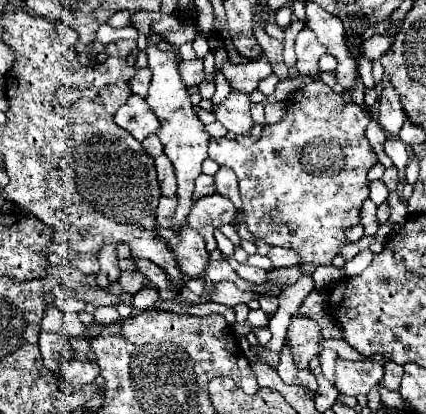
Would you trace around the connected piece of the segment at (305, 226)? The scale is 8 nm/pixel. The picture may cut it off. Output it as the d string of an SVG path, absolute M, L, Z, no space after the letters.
M303 27L301 33L297 35L295 51L297 51L297 71L301 75L311 77L313 81L293 93L293 97L287 101L283 119L275 125L263 127L261 139L249 149L225 137L211 139L209 159L213 159L221 167L229 167L237 175L249 231L269 245L295 249L301 255L299 267L305 273L313 273L315 267L319 265L331 265L331 259L339 253L339 247L347 241L343 229L359 223L361 205L369 197L367 171L377 163L377 157L365 139L365 127L371 123L367 107L343 101L329 89L329 85L317 79L321 75L319 57L325 55L327 49L317 41L315 33L309 27Z

